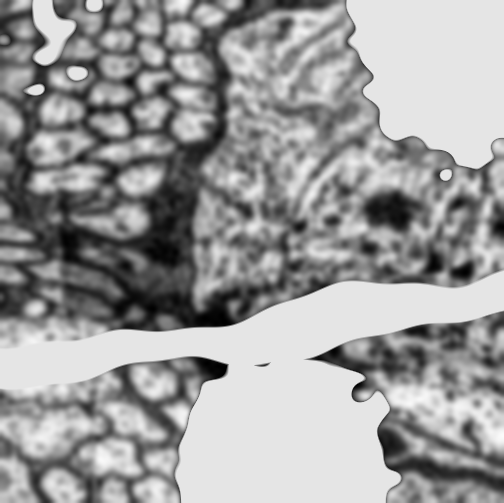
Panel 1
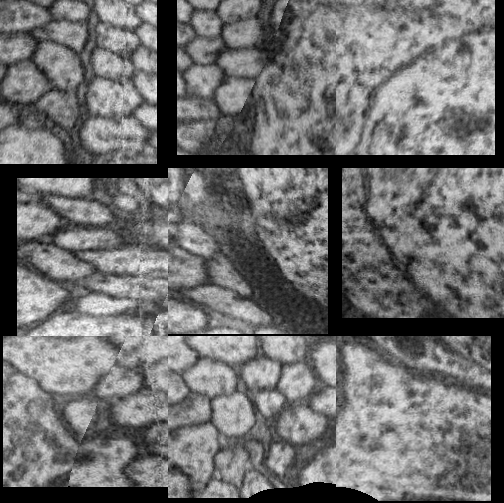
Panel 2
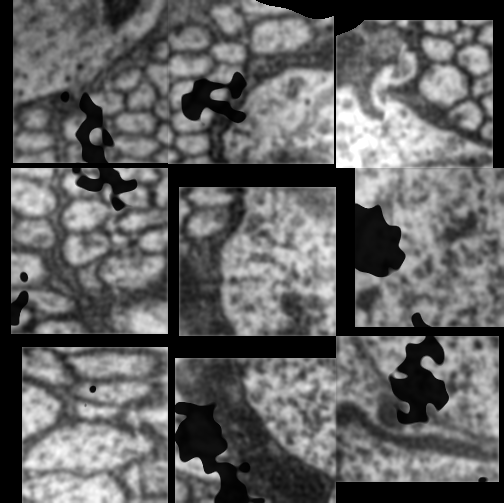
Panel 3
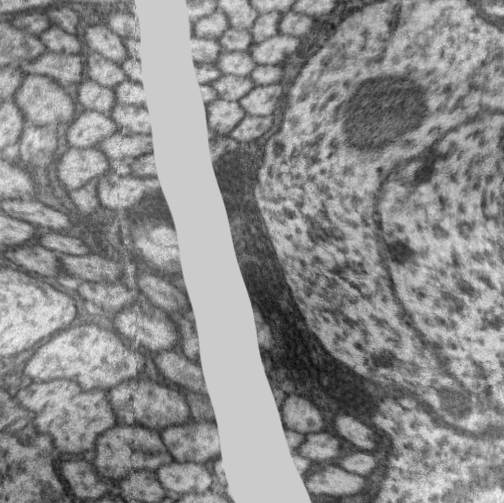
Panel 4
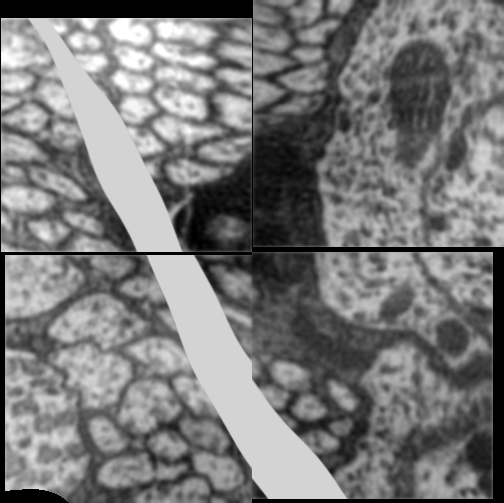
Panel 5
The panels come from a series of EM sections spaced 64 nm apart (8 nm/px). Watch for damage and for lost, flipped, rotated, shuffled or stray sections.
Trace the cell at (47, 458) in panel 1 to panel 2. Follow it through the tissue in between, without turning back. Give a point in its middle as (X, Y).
(63, 367)

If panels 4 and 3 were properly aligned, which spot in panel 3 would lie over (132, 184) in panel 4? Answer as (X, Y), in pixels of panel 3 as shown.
(130, 262)

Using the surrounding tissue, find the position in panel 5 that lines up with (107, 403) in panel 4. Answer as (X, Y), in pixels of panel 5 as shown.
(127, 356)

